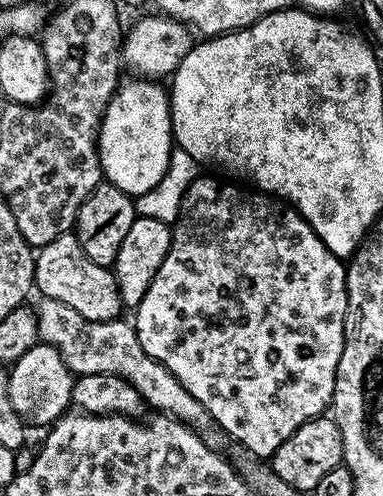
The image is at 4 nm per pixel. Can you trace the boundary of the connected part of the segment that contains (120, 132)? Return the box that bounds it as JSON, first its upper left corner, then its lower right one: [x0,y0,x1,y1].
[98,79,172,195]

